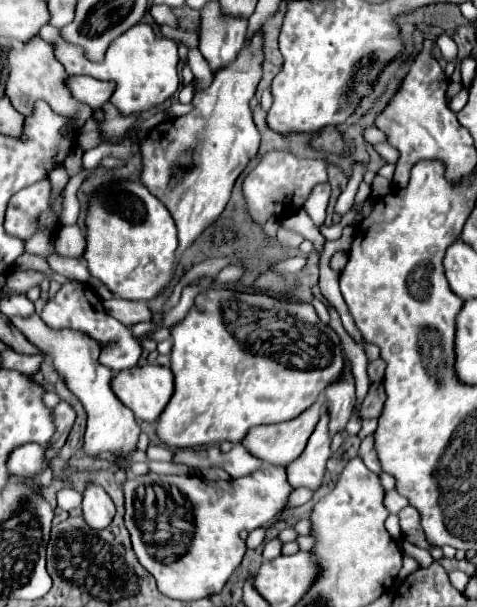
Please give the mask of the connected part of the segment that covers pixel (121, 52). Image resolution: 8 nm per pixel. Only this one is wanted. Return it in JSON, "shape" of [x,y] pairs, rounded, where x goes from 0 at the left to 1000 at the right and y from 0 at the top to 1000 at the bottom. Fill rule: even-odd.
{"shape":[[[287,38],[279,41],[279,48],[262,51],[245,68],[237,68],[237,74],[229,74],[229,87],[220,87],[220,97],[212,104],[178,100],[178,94],[170,94],[170,87],[161,87],[153,74],[136,74],[136,68],[128,68],[124,48],[107,41],[90,41],[82,54],[103,71],[119,71],[115,94],[132,104],[140,120],[170,120],[208,133],[241,137],[241,150],[229,160],[229,170],[237,170],[258,193],[296,193],[300,186],[342,173],[375,143],[371,74],[350,61],[325,58],[312,38]]]}

